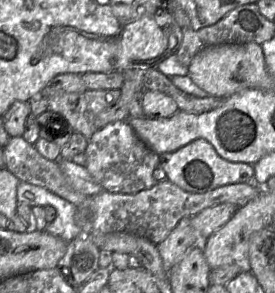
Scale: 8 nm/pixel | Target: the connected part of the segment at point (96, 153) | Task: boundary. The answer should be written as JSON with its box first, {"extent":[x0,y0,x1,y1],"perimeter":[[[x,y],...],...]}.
{"extent":[84,121,161,193],"perimeter":[[[116,121],[97,129],[88,140],[84,157],[84,167],[102,189],[109,193],[138,193],[158,183],[153,173],[160,165],[161,156],[146,146],[127,121]]]}

